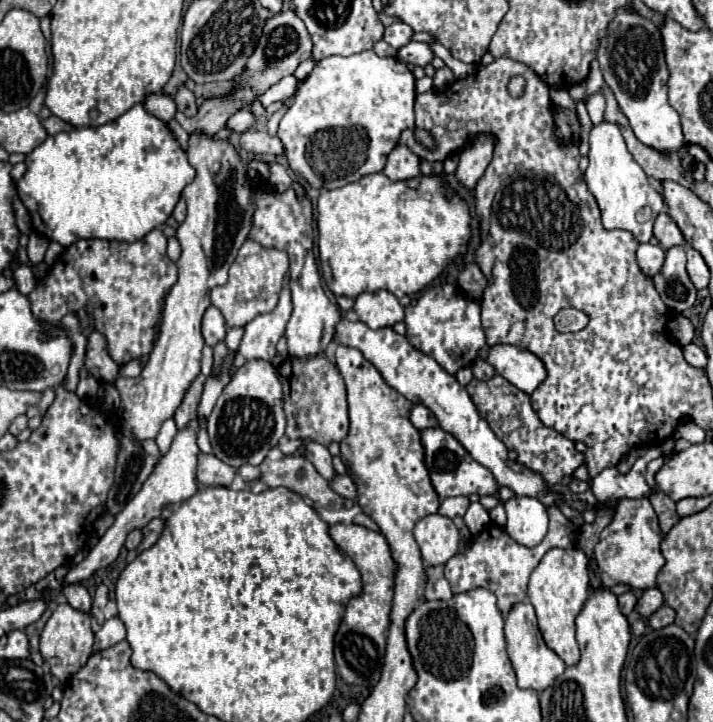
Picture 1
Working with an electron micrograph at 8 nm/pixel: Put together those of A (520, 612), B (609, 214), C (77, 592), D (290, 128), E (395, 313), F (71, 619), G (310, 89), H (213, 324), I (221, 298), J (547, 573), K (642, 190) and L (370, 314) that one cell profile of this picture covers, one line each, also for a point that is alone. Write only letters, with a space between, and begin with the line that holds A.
A
B K
C
D G
E L
F
H
I
J

